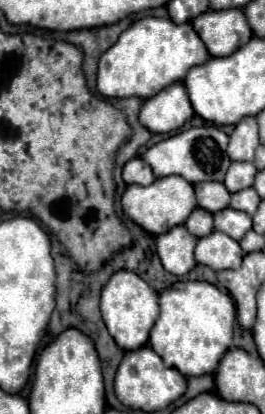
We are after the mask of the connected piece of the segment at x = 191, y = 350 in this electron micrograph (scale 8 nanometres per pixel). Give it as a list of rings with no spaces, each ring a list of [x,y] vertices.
[[[177,282],[159,294],[159,304],[161,314],[149,338],[151,348],[163,358],[165,366],[177,368],[183,376],[213,374],[233,342],[233,298],[209,282]]]

